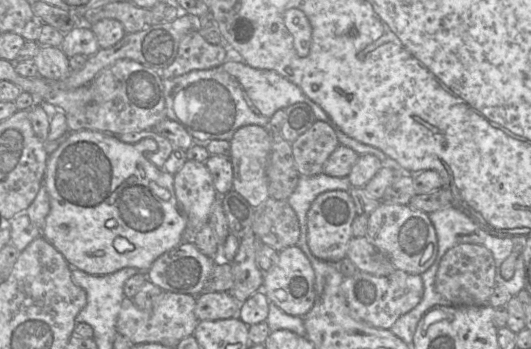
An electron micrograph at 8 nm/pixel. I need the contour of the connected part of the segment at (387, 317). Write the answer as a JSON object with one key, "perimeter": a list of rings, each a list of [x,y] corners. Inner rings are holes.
{"perimeter":[[[357,269],[353,276],[343,279],[342,290],[355,318],[383,329],[390,329],[398,318],[414,309],[424,294],[422,277],[399,269],[387,276],[375,276]]]}

